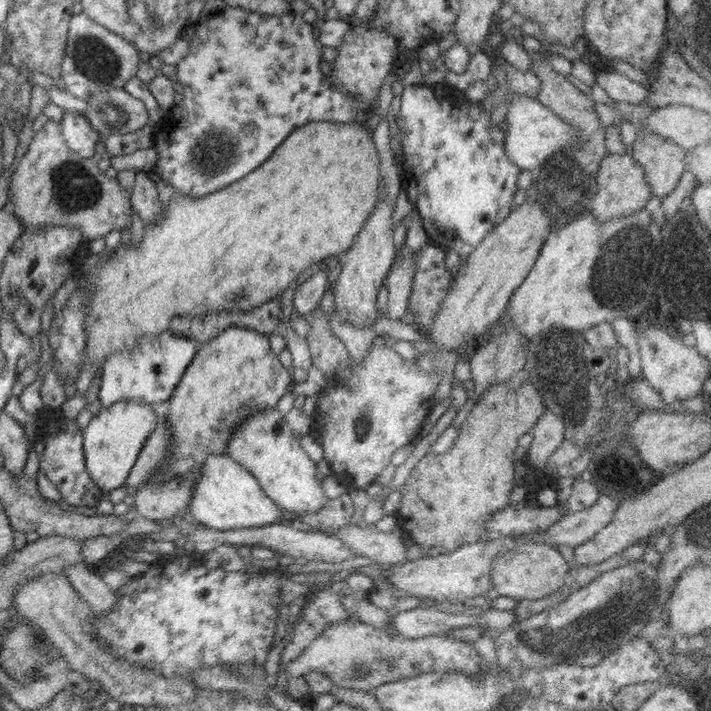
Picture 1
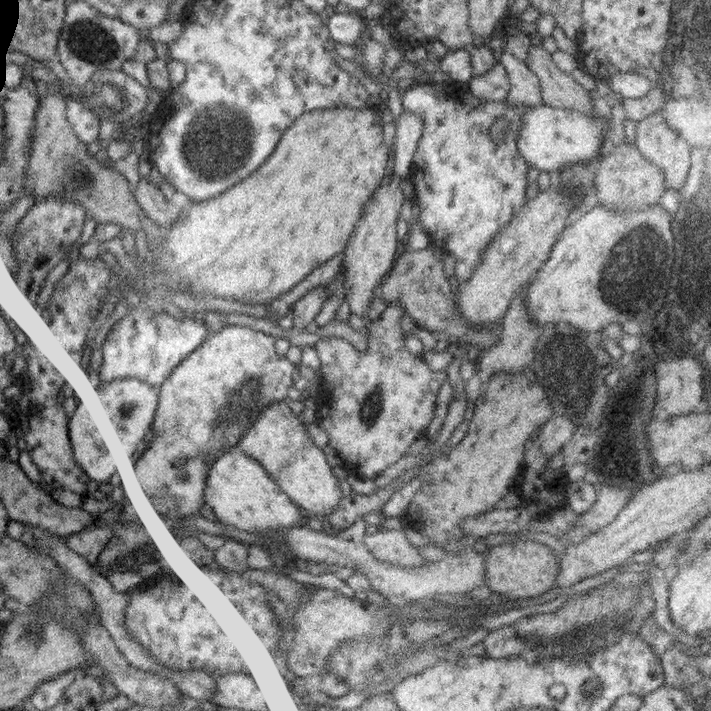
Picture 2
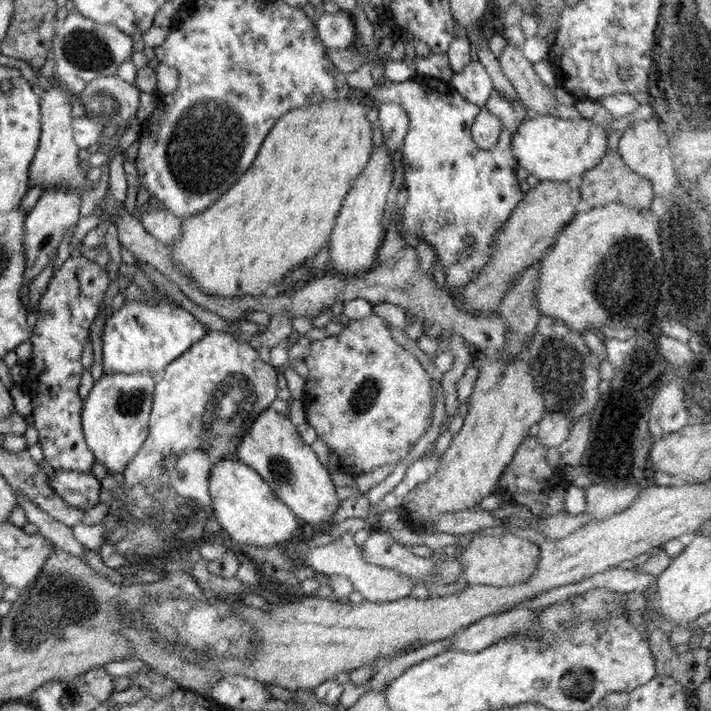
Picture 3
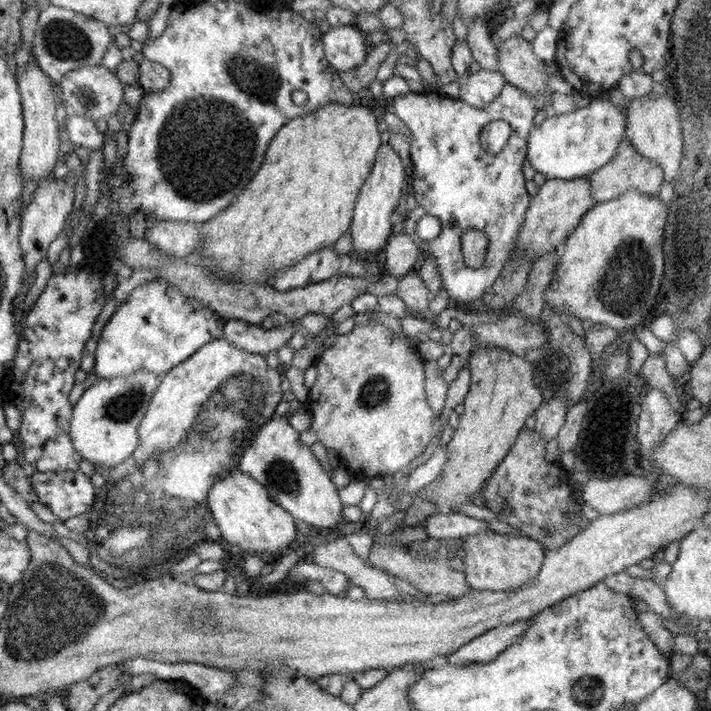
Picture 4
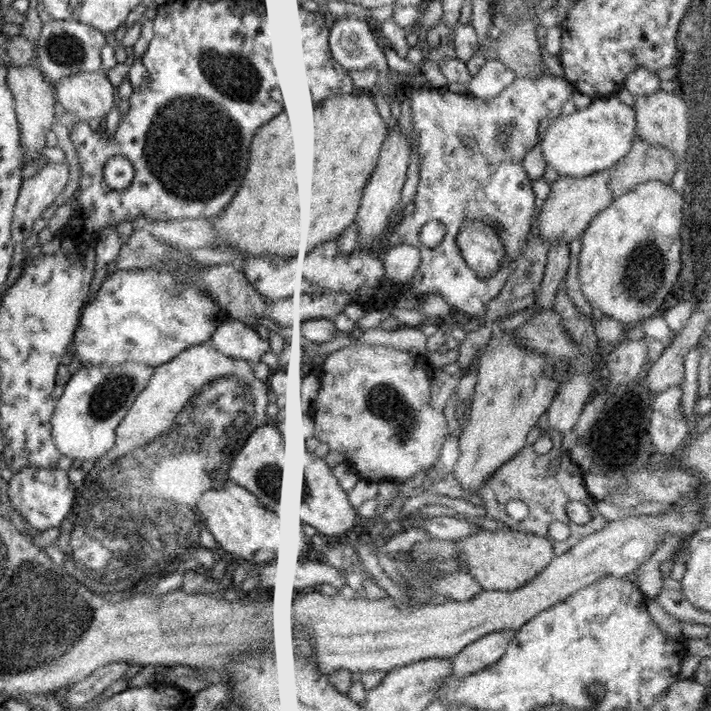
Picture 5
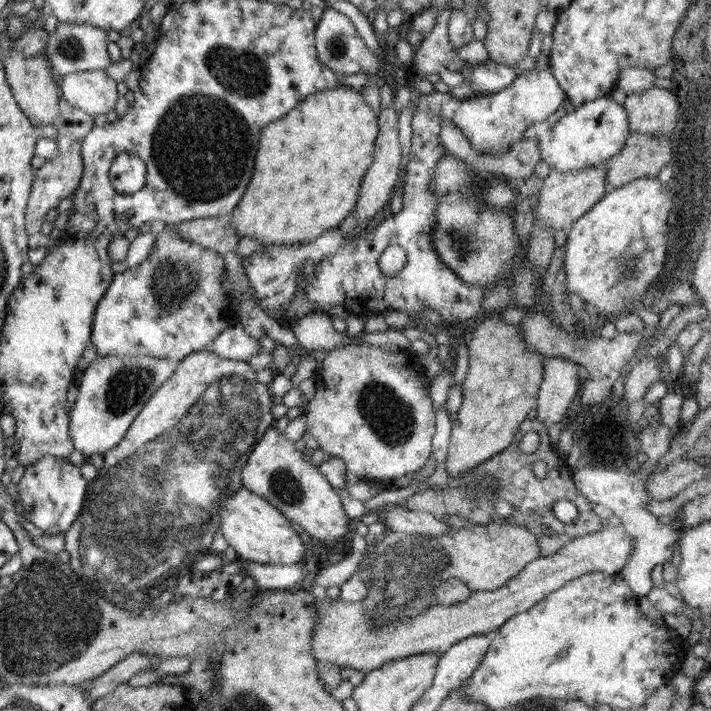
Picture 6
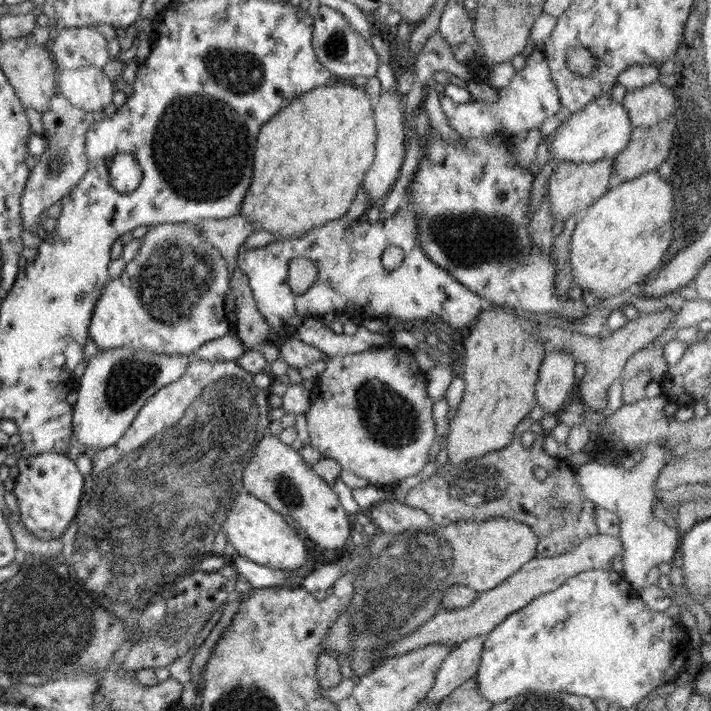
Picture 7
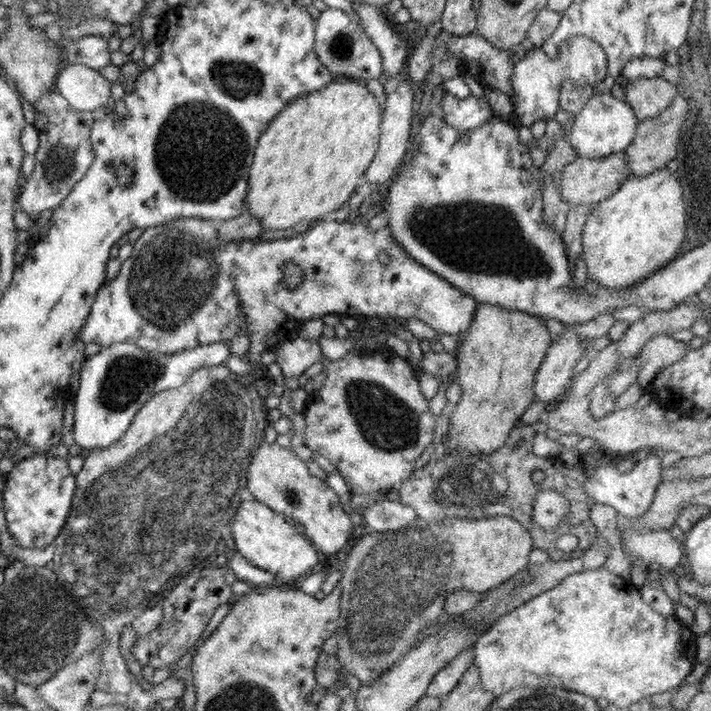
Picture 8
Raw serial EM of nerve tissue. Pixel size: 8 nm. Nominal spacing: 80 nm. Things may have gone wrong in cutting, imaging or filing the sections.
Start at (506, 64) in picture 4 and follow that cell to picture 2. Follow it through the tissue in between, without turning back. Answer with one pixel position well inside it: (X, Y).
(560, 90)

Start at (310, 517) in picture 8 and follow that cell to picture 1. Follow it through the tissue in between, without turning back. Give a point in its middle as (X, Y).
(263, 443)

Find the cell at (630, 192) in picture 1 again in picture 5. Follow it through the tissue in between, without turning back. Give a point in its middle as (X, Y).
(646, 163)

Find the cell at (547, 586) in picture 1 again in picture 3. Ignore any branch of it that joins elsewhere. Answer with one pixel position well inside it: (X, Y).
(505, 560)

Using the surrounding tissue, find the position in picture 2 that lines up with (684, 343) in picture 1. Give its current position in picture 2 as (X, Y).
(696, 348)

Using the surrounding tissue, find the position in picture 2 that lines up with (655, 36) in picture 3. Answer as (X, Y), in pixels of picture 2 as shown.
(673, 13)

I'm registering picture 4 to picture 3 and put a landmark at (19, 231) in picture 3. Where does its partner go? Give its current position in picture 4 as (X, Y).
(9, 248)

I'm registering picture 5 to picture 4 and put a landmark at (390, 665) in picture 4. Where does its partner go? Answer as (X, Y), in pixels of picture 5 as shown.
(400, 664)

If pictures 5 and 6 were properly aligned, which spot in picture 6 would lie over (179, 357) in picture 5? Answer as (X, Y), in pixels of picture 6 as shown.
(188, 357)

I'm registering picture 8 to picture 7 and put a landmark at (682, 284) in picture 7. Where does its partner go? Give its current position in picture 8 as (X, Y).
(692, 288)

